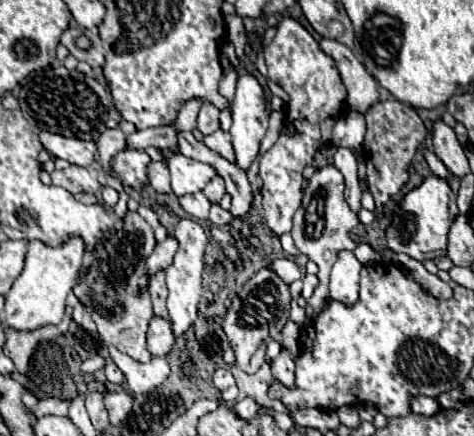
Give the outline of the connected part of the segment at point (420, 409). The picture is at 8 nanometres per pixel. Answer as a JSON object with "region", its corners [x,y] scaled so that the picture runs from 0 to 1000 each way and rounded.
{"region":[[[878,906],[878,915],[869,915],[865,933],[873,947],[886,947],[886,952],[916,952],[928,938],[920,915],[903,915],[899,906]]]}

